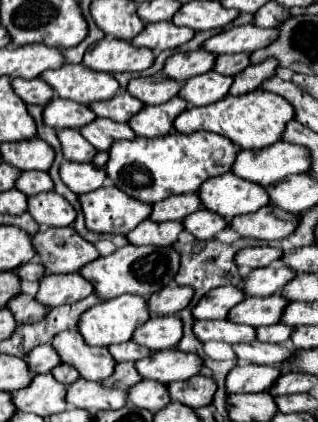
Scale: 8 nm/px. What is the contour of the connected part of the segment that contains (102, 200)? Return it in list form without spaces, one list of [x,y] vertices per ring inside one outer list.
[[[114,186],[80,194],[78,200],[84,212],[84,224],[92,232],[118,232],[124,236],[150,214],[150,204],[134,200]]]

